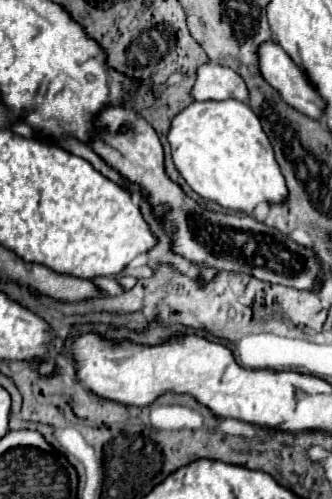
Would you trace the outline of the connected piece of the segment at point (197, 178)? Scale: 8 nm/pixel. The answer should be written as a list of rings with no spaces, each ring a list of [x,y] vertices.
[[[240,100],[192,102],[170,120],[168,142],[172,160],[188,186],[222,208],[252,214],[256,204],[280,204],[288,196],[286,180],[274,158],[258,116]]]

